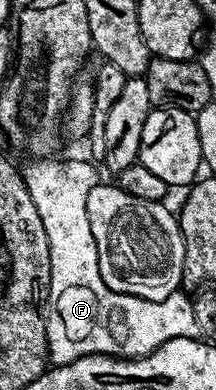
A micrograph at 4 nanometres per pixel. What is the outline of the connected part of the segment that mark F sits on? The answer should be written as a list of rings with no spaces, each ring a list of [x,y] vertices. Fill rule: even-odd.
[[[30,159],[21,166],[20,172],[26,179],[26,186],[32,195],[32,203],[36,203],[36,211],[40,211],[40,223],[44,223],[44,231],[48,231],[48,247],[50,248],[50,291],[44,302],[46,319],[46,338],[48,339],[48,358],[51,366],[67,365],[81,357],[121,357],[133,359],[147,357],[164,343],[181,337],[198,337],[196,313],[193,311],[193,300],[185,292],[179,291],[168,295],[168,299],[149,301],[132,295],[124,295],[112,291],[104,283],[98,266],[96,239],[92,235],[92,227],[88,223],[88,207],[86,200],[90,192],[100,183],[98,169],[93,160],[58,161],[59,159]]]

